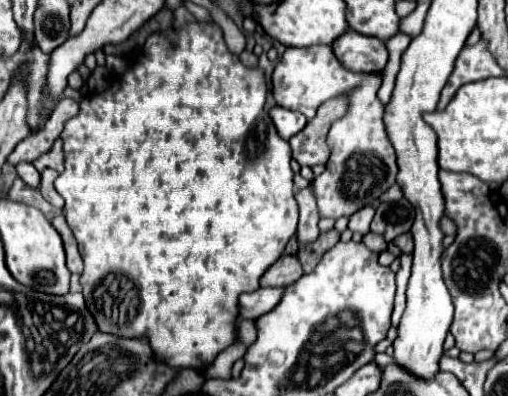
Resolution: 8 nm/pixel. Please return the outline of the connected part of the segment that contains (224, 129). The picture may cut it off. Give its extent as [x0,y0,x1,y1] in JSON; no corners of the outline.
[55,22,299,368]

